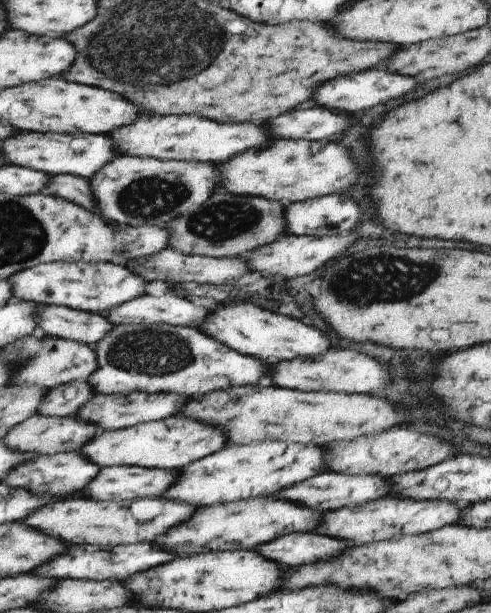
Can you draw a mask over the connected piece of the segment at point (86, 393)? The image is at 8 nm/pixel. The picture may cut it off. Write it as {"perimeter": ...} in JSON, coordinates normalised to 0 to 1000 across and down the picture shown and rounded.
{"perimeter":[[[151,620],[96,635],[86,654],[73,664],[73,677],[90,680],[147,679],[159,670],[159,664],[191,643],[169,620]]]}

